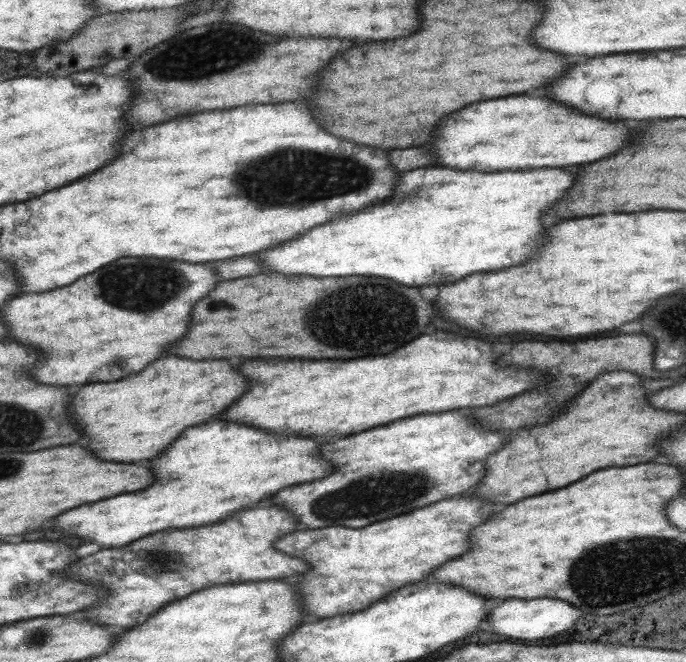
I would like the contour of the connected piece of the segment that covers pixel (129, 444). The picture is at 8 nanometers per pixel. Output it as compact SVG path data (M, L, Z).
M157 358L153 366L147 366L139 374L133 374L125 380L107 382L107 384L87 384L81 386L75 396L69 400L69 412L75 424L89 438L89 450L101 460L113 462L137 462L149 460L161 454L185 428L207 422L209 418L221 414L229 408L239 394L247 390L247 380L227 362L227 360L189 360L189 358Z

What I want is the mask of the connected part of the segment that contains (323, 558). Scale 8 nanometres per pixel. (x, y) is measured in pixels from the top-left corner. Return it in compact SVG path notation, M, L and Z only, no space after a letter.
M449 498L445 502L435 502L433 506L411 510L405 516L389 518L373 526L365 525L361 532L343 526L313 532L299 530L277 540L277 550L311 564L307 578L303 574L297 582L305 614L317 618L351 614L367 609L373 602L388 597L403 586L423 581L431 570L443 562L469 552L469 530L491 514L493 504L479 498Z

